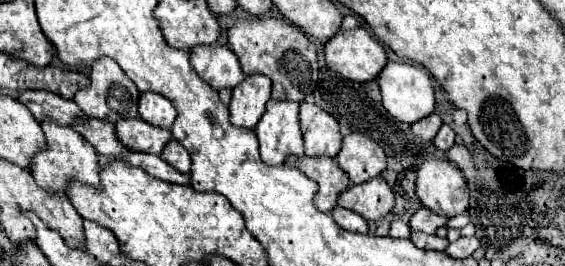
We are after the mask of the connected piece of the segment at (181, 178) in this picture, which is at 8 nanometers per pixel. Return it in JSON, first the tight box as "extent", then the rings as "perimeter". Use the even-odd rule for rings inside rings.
{"extent":[120,153,190,185],"perimeter":[[[130,153],[128,157],[120,157],[128,161],[134,167],[142,167],[146,173],[150,173],[156,179],[176,183],[176,185],[190,185],[190,175],[176,171],[172,165],[168,165],[164,159],[152,153]]]}

